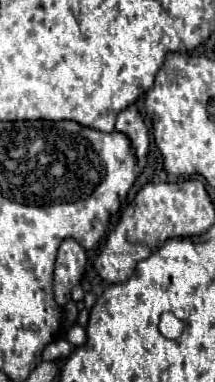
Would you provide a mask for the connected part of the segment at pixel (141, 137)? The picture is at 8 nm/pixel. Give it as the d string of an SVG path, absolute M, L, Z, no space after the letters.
M135 105L127 107L123 113L119 113L117 123L115 123L115 131L121 131L129 137L133 153L137 159L145 159L147 157L147 147L149 147L149 129L139 113L139 109Z

